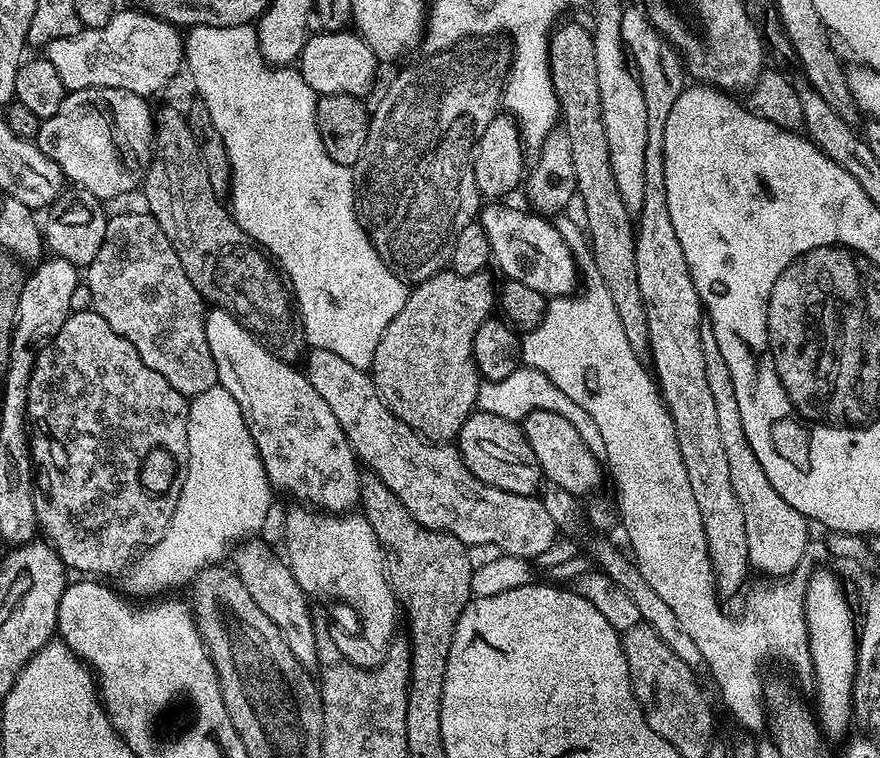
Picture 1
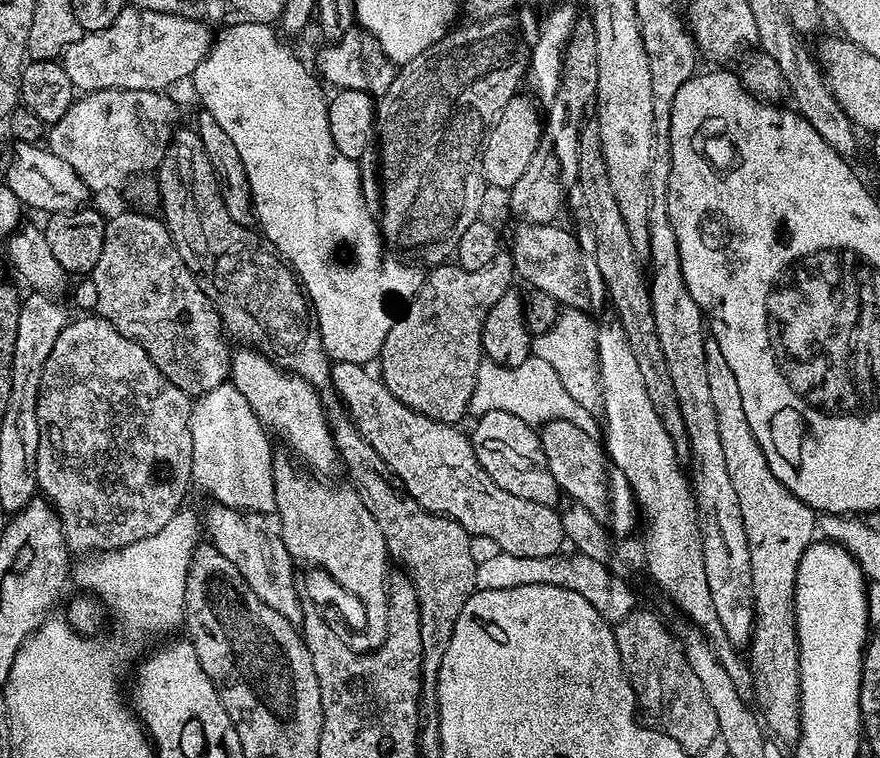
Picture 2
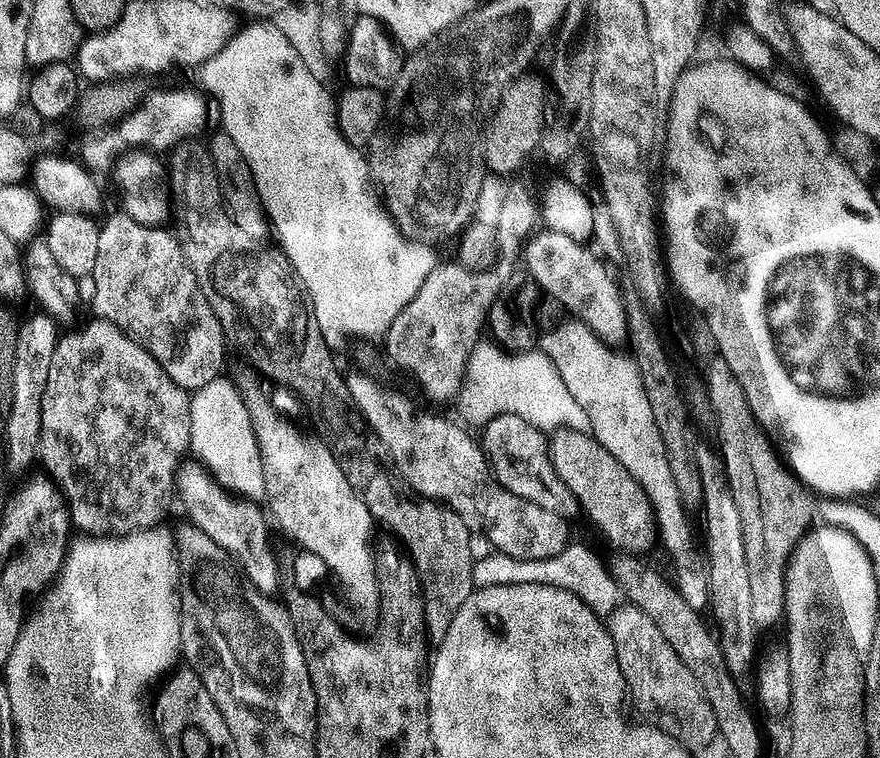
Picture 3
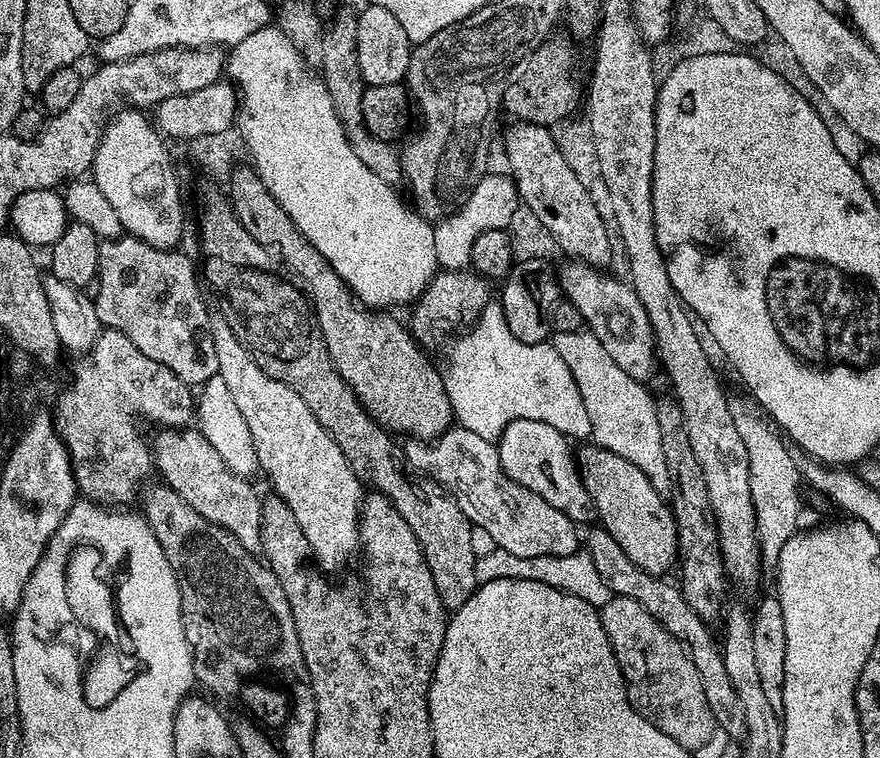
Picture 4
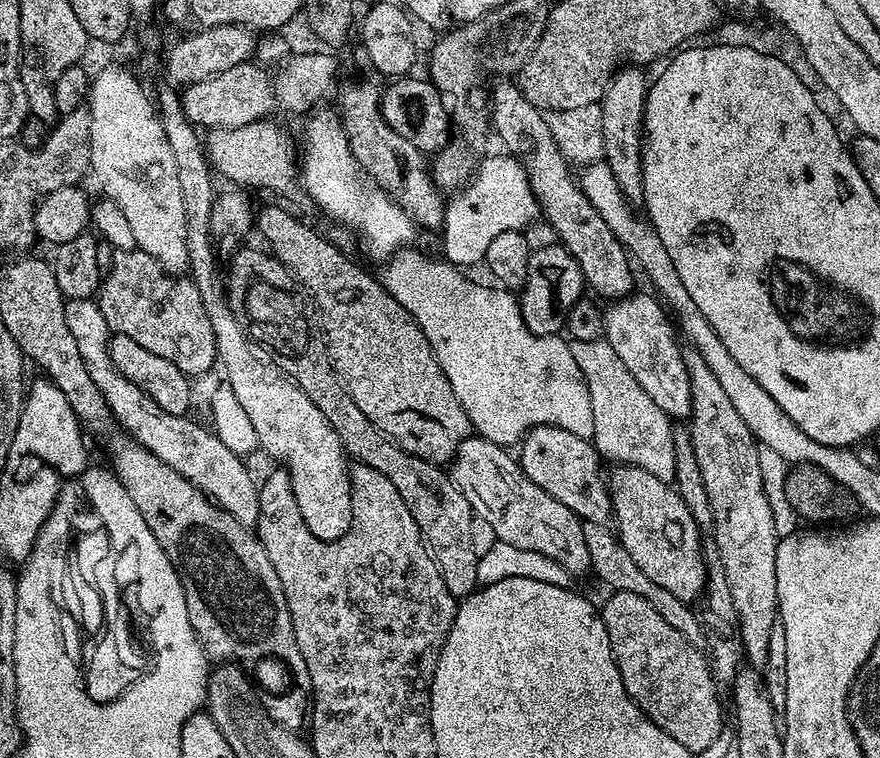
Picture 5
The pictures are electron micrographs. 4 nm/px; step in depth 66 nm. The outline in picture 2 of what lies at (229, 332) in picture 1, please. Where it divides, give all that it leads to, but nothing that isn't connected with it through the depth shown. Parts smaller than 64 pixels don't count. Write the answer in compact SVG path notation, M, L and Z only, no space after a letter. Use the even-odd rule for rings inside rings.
M243 346L237 349L230 356L230 382L246 397L261 425L268 427L269 424L309 464L309 469L318 468L324 472L327 468L337 467L338 453L317 389L305 380L275 368L260 352Z

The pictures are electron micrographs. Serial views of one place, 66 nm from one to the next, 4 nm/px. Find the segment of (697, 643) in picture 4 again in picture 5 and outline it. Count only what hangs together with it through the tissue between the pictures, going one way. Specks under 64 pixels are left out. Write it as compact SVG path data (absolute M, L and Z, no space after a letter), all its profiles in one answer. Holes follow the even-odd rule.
M585 520L583 526L586 550L590 550L591 571L596 572L597 578L602 583L609 584L609 589L638 594L642 598L646 598L646 602L650 602L650 606L654 606L654 610L658 610L658 614L662 614L662 618L666 618L666 622L670 622L670 626L674 626L674 630L685 634L701 631L701 617L695 611L692 613L688 609L691 607L685 601L674 598L674 594L670 594L670 590L662 590L662 586L650 582L650 578L646 578L646 574L642 574L642 570L638 570L634 558L630 558L630 554L626 554L615 531L608 524Z

